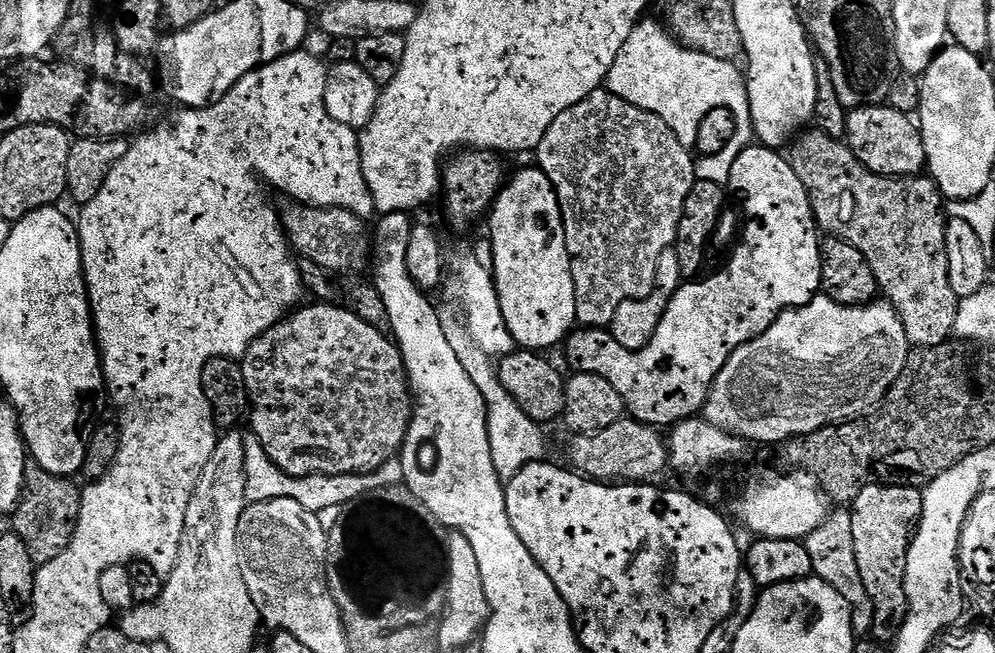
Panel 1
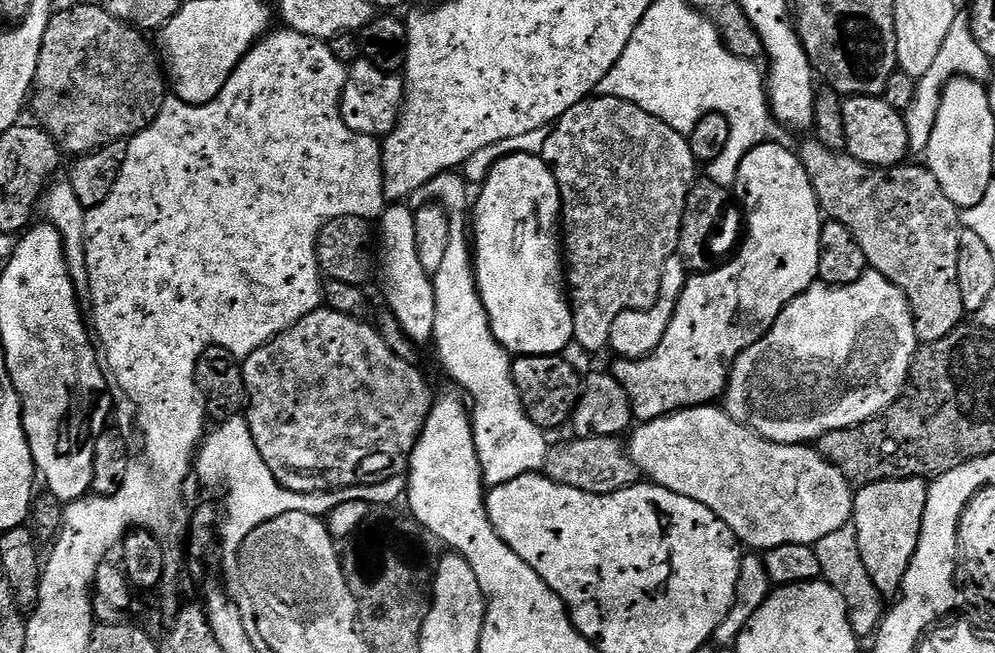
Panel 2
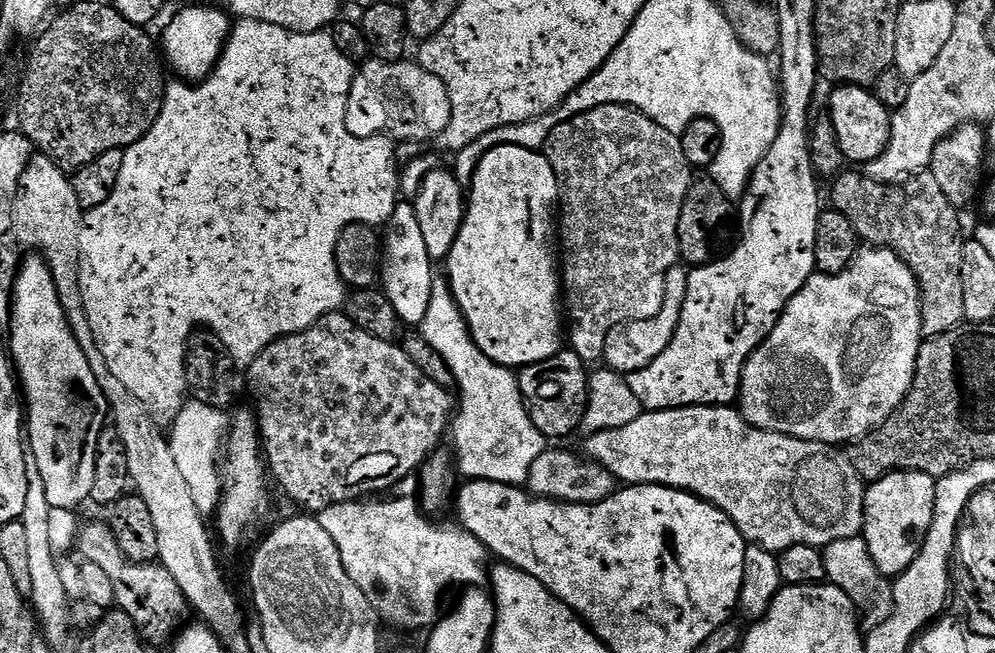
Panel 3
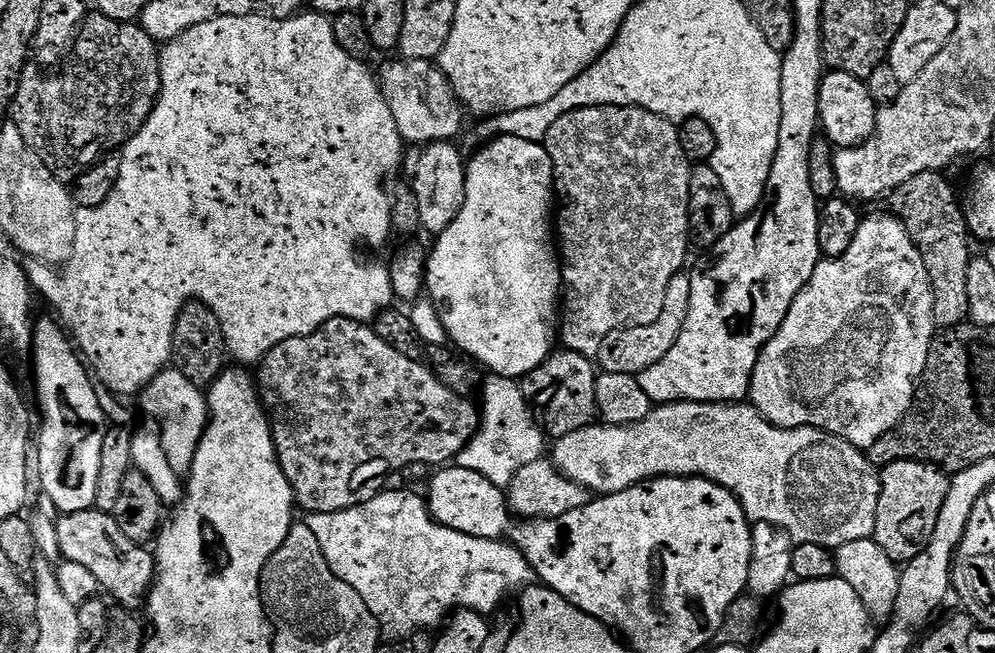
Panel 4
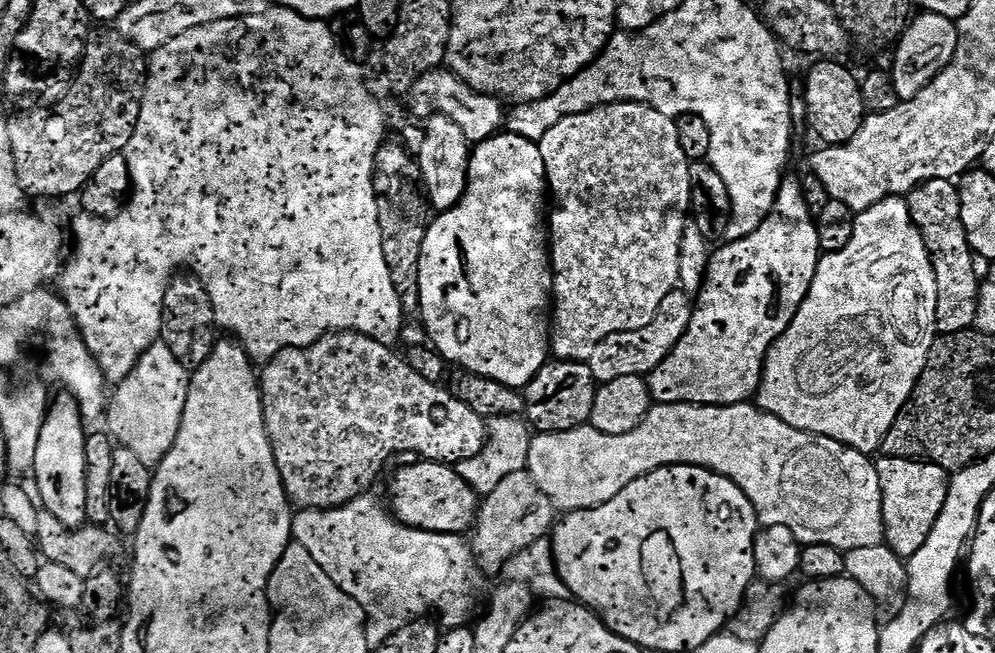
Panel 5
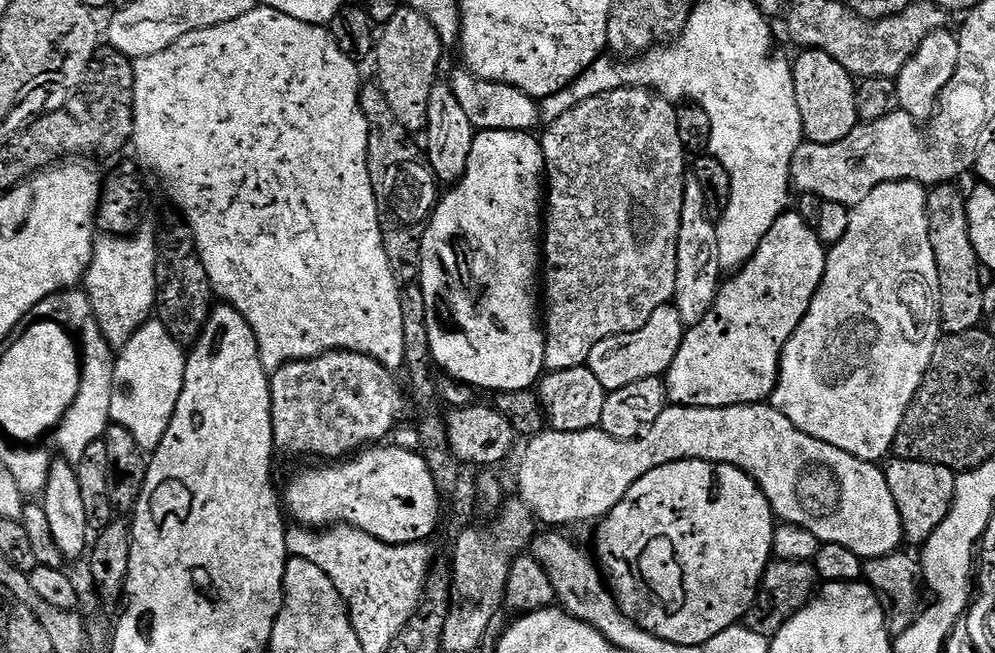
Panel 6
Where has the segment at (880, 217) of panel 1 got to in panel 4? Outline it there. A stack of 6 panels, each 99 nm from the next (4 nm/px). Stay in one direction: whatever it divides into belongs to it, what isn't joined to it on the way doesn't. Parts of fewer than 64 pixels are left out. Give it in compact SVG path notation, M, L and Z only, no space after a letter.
M923 172L910 182L902 182L902 186L895 188L887 197L891 215L900 221L906 234L912 240L914 246L922 256L922 262L926 268L928 281L932 287L932 318L935 327L940 330L958 328L968 320L968 299L966 298L966 270L969 269L969 262L972 253L968 242L970 235L967 223L964 221L964 210L961 206L958 192L948 185L946 176L938 172Z

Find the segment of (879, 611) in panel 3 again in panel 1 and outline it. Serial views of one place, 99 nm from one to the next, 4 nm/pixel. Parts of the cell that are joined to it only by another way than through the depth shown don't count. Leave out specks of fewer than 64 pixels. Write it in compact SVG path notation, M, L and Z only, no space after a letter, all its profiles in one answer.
M832 510L804 540L806 550L810 550L810 562L815 579L826 582L846 598L848 609L852 611L852 630L857 637L869 635L874 626L874 608L870 606L870 596L862 586L862 576L858 574L858 558L854 558L854 522L851 511Z

